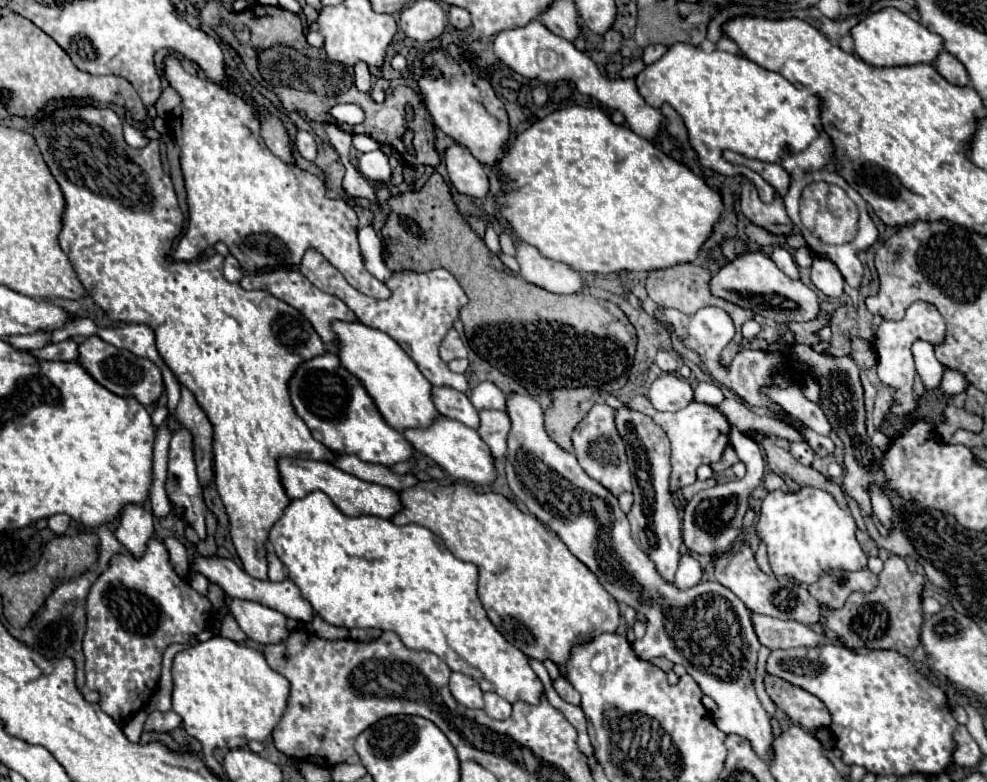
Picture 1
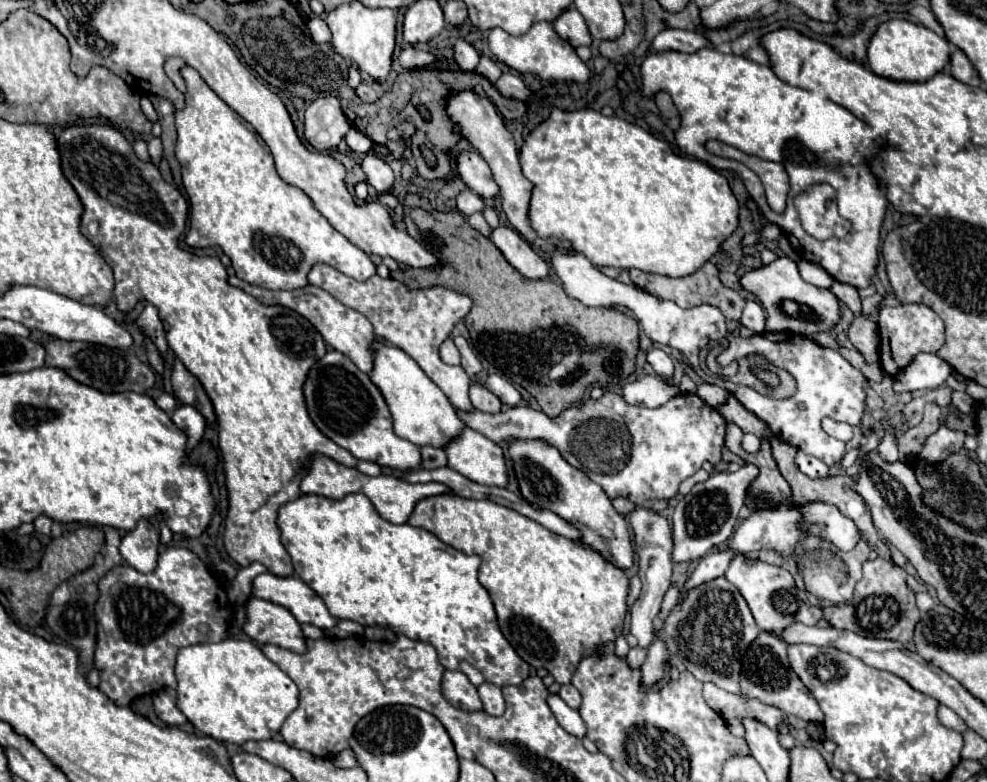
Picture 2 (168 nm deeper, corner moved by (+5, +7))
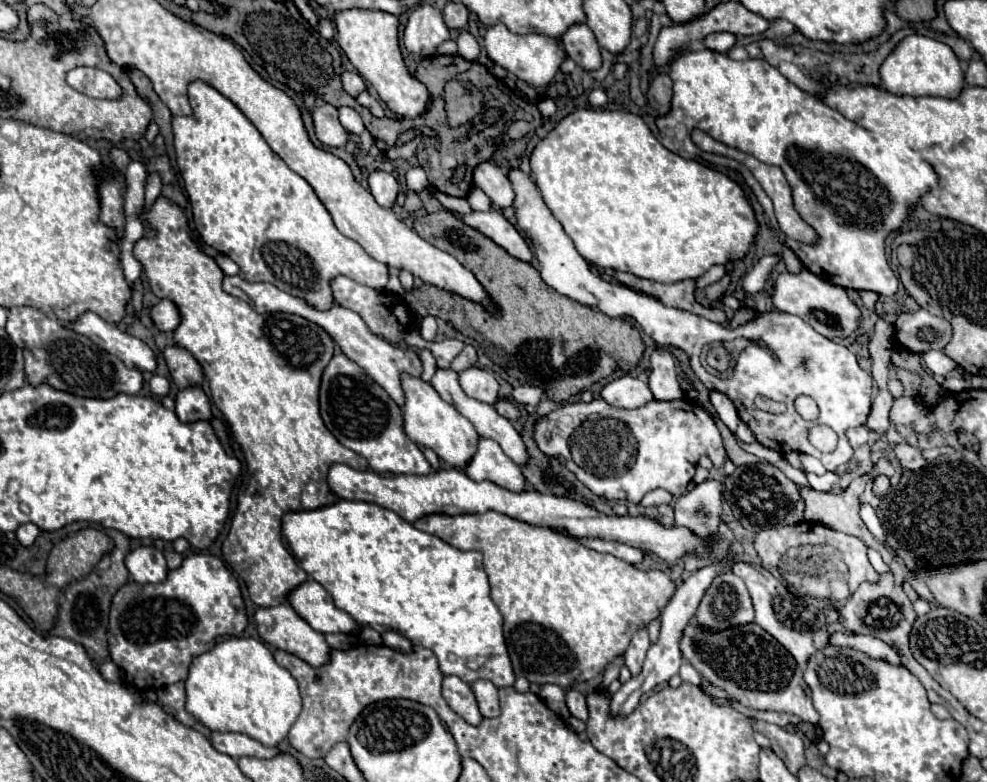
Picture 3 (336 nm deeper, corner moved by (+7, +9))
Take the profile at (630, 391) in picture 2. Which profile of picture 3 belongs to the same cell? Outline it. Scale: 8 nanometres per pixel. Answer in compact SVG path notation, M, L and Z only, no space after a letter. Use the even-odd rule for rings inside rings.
M623 376L619 380L609 382L601 390L601 398L605 398L611 406L617 408L641 408L653 400L653 394L649 386L639 378Z

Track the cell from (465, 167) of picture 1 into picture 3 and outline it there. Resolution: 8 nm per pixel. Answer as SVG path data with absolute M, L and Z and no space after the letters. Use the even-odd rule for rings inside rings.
M491 162L477 164L473 170L473 184L479 186L495 206L507 208L513 204L515 192L511 188L509 178L497 164L491 164Z

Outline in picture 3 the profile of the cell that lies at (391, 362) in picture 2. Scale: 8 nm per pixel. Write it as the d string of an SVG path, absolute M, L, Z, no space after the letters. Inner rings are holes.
M401 374L401 388L405 394L405 404L401 406L405 434L413 442L425 448L431 448L447 464L457 466L457 468L465 466L465 462L469 462L469 458L473 456L473 450L477 450L479 434L473 428L473 424L467 418L463 418L453 406L449 406L437 394L437 390L433 390L429 382L423 382L421 378L411 376L411 374Z

